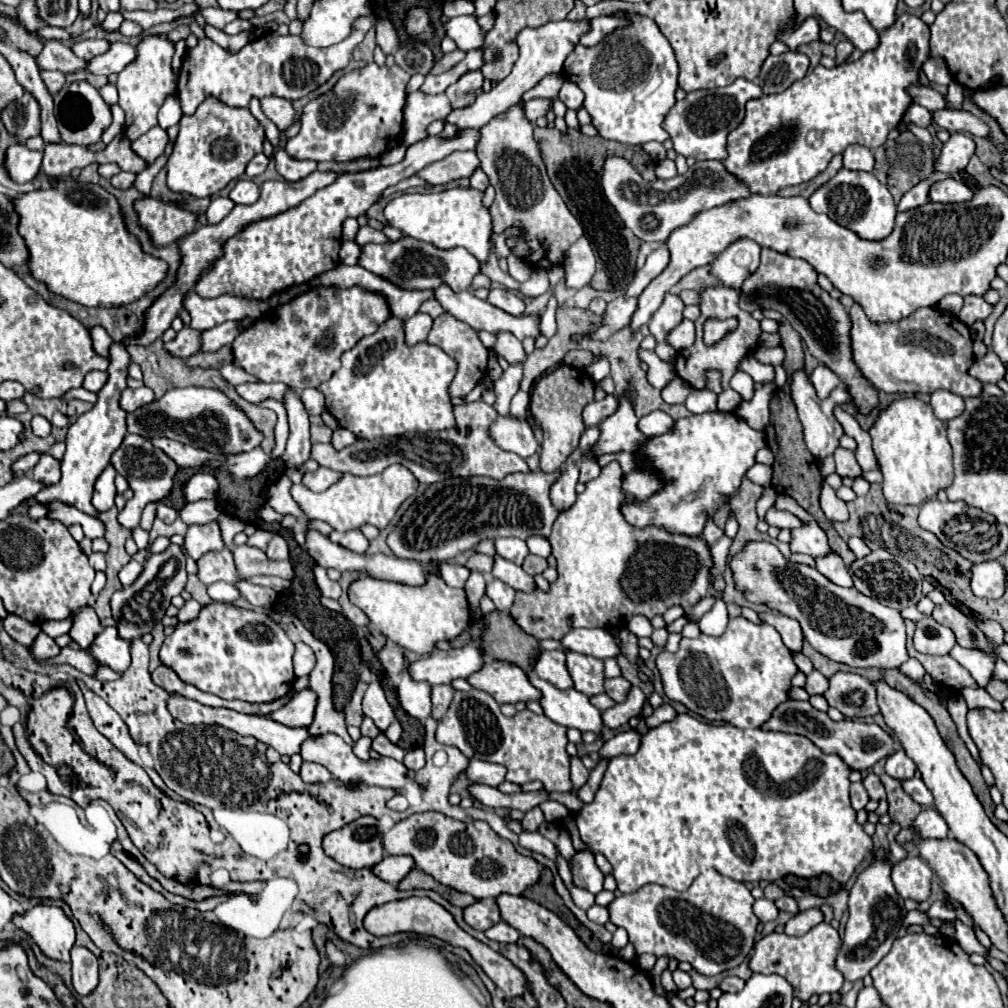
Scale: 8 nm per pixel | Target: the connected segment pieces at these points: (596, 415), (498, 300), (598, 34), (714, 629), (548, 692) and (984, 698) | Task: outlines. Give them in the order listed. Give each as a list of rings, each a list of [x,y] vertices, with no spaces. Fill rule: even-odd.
[[[608,395],[606,399],[602,401],[592,401],[590,405],[584,407],[584,423],[588,427],[598,427],[608,415],[612,415],[612,411],[616,411],[618,407],[618,397],[616,395]]]
[[[490,289],[488,303],[502,309],[502,311],[506,311],[508,315],[522,315],[524,307],[526,307],[524,301],[508,289]]]
[[[620,15],[620,17],[596,17],[596,19],[590,19],[590,33],[586,33],[580,43],[584,47],[594,47],[598,45],[608,33],[612,33],[614,29],[620,29],[620,27],[628,27],[630,19],[626,15]]]
[[[716,597],[712,609],[698,621],[700,631],[712,637],[720,637],[726,631],[728,625],[728,613],[726,613],[726,603],[722,601],[722,597]]]
[[[528,673],[528,677],[530,683],[542,691],[540,705],[544,709],[544,715],[554,723],[594,733],[600,733],[604,729],[600,709],[596,709],[584,693],[578,693],[576,689],[562,691],[552,683],[540,679],[536,673]]]
[[[962,689],[960,691],[962,693],[962,697],[966,699],[966,703],[968,703],[968,707],[970,709],[992,709],[992,711],[1002,711],[1004,707],[1002,707],[1002,703],[1000,701],[996,701],[996,699],[992,699],[984,689]]]

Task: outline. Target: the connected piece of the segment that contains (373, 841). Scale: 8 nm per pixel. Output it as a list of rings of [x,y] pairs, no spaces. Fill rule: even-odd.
[[[360,817],[324,837],[324,853],[350,869],[372,869],[384,859],[382,835],[374,817]]]

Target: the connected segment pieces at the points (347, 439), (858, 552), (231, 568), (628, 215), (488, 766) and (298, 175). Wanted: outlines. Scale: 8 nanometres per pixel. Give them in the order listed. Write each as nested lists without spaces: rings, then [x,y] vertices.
[[[336,429],[334,431],[334,435],[332,435],[332,445],[336,447],[336,449],[344,449],[344,447],[348,447],[348,445],[352,445],[356,441],[356,435],[352,433],[352,431],[348,431],[348,429]]]
[[[852,537],[852,539],[848,539],[848,547],[850,547],[850,551],[852,551],[856,557],[866,557],[866,555],[870,553],[868,545],[866,545],[860,537]]]
[[[222,549],[216,553],[208,553],[198,561],[198,579],[206,585],[216,583],[216,581],[226,581],[226,583],[238,583],[242,577],[236,571],[232,551]]]
[[[608,157],[602,173],[602,185],[608,201],[624,219],[626,227],[630,227],[642,241],[666,241],[674,229],[688,225],[700,211],[752,195],[748,185],[740,183],[740,179],[726,171],[720,161],[696,161],[686,175],[676,175],[674,179],[666,181],[658,179],[658,183],[646,183],[624,157]]]
[[[472,759],[470,767],[466,769],[466,775],[472,781],[476,781],[476,783],[498,787],[500,783],[506,781],[506,767],[504,765],[494,765],[494,763]]]
[[[284,149],[278,151],[276,159],[276,169],[278,173],[286,179],[286,181],[300,181],[304,177],[308,177],[310,173],[316,171],[316,163],[314,161],[298,161],[292,159]]]

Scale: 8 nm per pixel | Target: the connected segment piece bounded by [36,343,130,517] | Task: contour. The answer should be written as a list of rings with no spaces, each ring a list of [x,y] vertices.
[[[114,343],[110,349],[110,367],[108,367],[110,377],[108,377],[108,383],[98,393],[98,403],[88,413],[80,415],[76,423],[69,426],[66,435],[66,455],[62,459],[62,479],[56,485],[40,491],[36,495],[36,501],[40,503],[60,501],[90,516],[98,515],[92,505],[94,481],[104,471],[104,467],[110,463],[112,453],[120,447],[126,435],[126,411],[120,407],[120,393],[126,389],[128,363],[130,363],[130,355],[126,347],[122,343]]]

